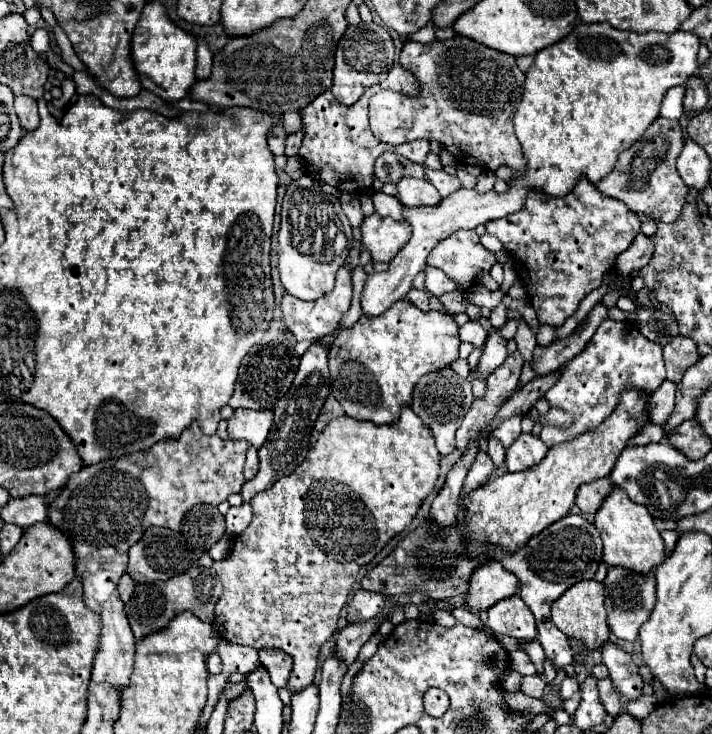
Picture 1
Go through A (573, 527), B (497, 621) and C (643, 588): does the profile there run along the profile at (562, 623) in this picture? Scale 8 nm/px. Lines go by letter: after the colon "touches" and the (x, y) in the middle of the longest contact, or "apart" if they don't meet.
A: touches (557, 599)
B: apart
C: touches (606, 610)

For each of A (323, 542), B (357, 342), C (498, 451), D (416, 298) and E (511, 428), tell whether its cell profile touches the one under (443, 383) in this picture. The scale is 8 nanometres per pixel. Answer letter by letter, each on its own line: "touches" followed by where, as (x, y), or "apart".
A: touches (428, 427)
B: touches (421, 377)
C: apart
D: apart
E: apart

